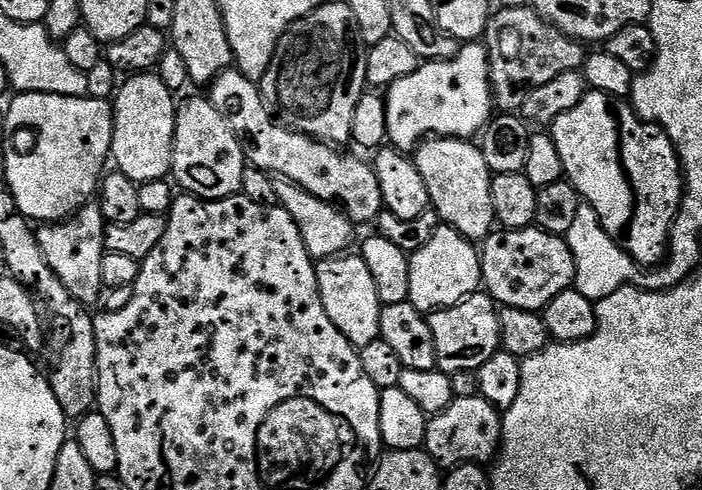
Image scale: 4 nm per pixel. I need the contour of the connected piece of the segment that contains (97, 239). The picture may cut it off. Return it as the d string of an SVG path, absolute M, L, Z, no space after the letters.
M89 202L71 218L41 227L36 234L40 248L46 254L46 262L50 262L50 270L58 274L62 286L70 290L72 297L85 306L99 305L105 291L102 282L105 231L106 221L99 203Z

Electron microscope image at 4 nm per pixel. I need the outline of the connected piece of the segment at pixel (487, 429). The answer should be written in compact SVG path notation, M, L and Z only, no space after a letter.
M480 395L474 398L454 398L446 410L442 410L438 415L431 417L428 421L424 448L429 456L436 461L441 469L451 470L460 464L479 464L488 466L495 461L500 451L500 440L504 437L504 422L501 409L495 408L486 398Z

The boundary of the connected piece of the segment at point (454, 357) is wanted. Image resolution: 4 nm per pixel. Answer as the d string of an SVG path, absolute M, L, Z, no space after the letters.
M477 290L449 308L443 308L428 316L430 331L434 333L434 350L438 350L436 367L441 372L475 372L494 354L501 351L500 308L487 291Z

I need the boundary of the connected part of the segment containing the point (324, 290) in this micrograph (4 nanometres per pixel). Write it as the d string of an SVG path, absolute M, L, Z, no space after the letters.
M358 254L331 256L329 260L321 260L316 264L318 290L322 298L322 306L326 306L326 314L330 314L330 322L338 326L344 337L359 349L370 346L370 342L380 339L380 309L378 286L374 286L374 278L366 262Z

